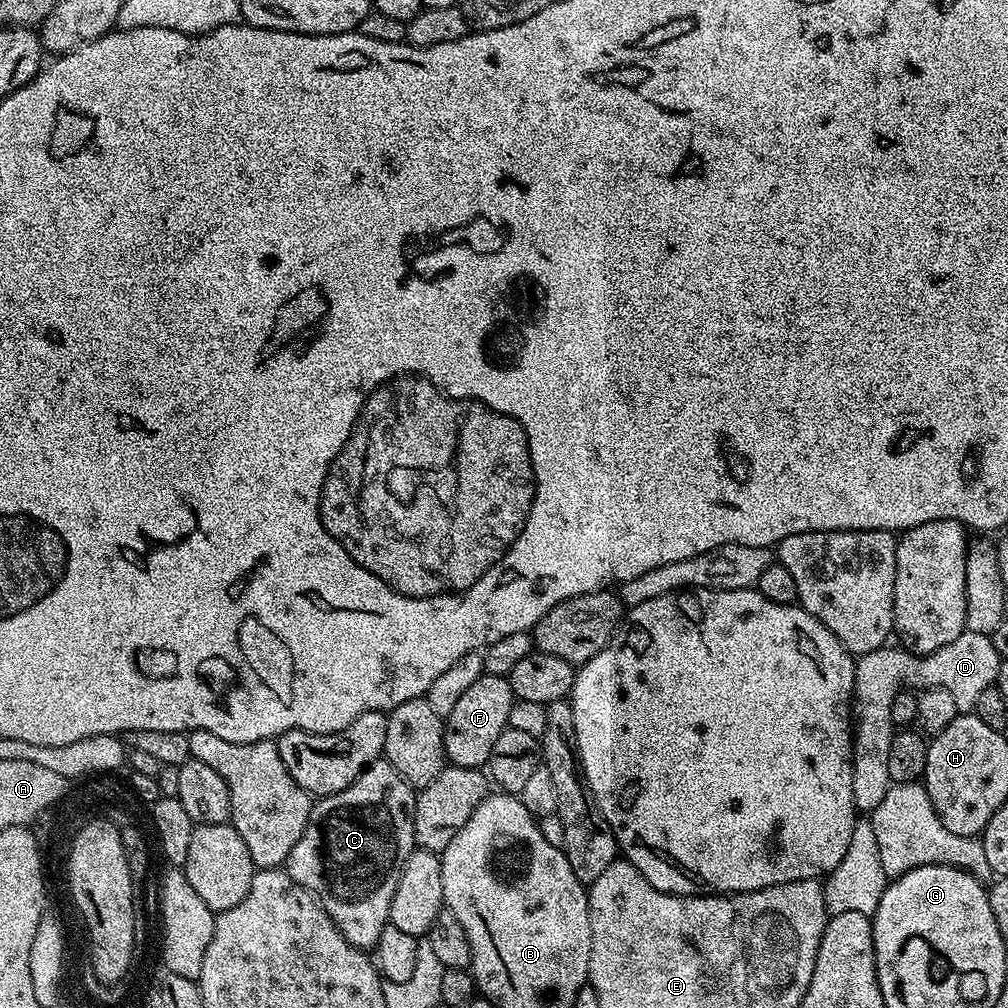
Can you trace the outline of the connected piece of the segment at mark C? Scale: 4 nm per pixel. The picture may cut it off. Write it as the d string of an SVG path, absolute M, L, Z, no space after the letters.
M386 759L375 760L346 790L317 799L312 805L302 838L294 842L286 861L286 871L298 886L312 893L338 930L356 948L375 949L382 930L388 923L390 902L410 854L417 847L414 834L414 810L417 793L411 784L390 766Z

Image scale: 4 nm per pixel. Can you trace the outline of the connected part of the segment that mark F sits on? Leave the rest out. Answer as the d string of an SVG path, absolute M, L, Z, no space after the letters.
M489 676L478 678L457 705L444 720L444 754L449 765L457 768L483 769L490 758L490 750L494 750L494 742L498 742L498 734L508 727L510 710L514 703L512 687L507 676Z

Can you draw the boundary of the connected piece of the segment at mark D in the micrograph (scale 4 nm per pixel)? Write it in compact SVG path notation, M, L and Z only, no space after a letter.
M965 630L954 642L946 642L938 650L925 656L917 656L903 647L885 646L867 652L855 661L854 686L852 687L852 789L856 811L870 814L886 798L892 784L886 758L890 754L890 742L894 735L894 725L890 718L890 702L894 694L905 686L912 690L941 688L950 690L954 697L957 713L968 714L978 702L982 690L993 687L998 674L1001 658L994 650L991 636L974 634Z

